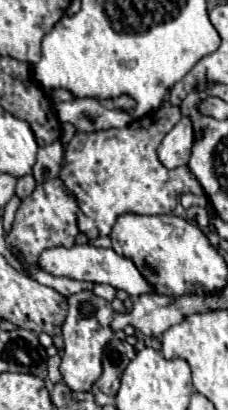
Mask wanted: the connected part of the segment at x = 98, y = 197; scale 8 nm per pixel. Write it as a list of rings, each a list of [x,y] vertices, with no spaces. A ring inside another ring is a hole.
[[[164,103],[164,107],[148,113],[138,121],[132,121],[124,129],[98,131],[98,145],[102,145],[98,153],[96,131],[76,133],[74,139],[66,145],[66,169],[62,165],[60,179],[78,203],[78,227],[88,239],[108,235],[116,219],[124,213],[164,215],[178,205],[178,197],[182,194],[204,194],[198,179],[194,179],[188,167],[166,169],[156,157],[156,147],[160,145],[162,137],[180,119],[180,107]],[[106,145],[108,149],[104,151]]]

